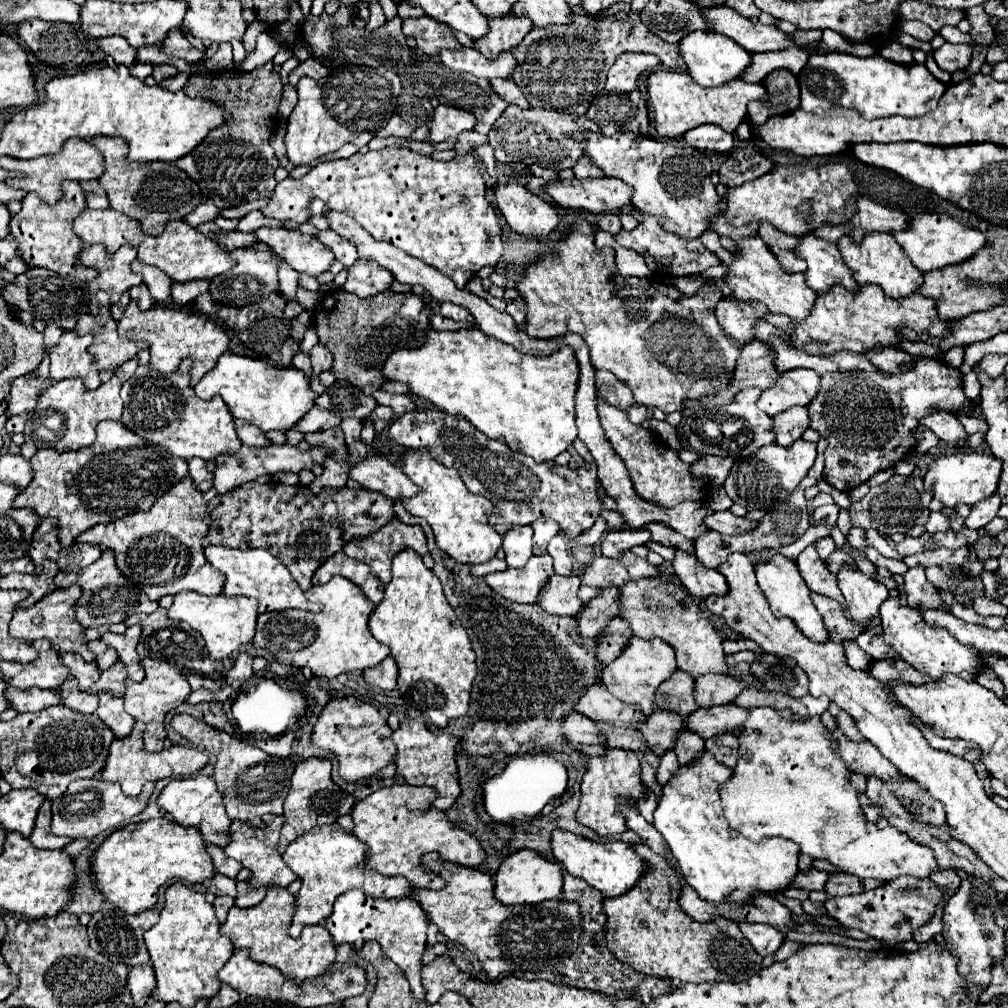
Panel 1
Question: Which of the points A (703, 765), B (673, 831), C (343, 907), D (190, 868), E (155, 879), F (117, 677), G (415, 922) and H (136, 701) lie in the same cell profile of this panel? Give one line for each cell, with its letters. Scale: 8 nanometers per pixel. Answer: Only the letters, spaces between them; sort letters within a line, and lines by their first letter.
A B
C G
D E
F
H

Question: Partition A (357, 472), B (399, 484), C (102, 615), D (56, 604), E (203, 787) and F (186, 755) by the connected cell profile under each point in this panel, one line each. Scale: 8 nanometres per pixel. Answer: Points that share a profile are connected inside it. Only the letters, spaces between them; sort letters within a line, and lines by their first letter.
A B
C
D
E
F

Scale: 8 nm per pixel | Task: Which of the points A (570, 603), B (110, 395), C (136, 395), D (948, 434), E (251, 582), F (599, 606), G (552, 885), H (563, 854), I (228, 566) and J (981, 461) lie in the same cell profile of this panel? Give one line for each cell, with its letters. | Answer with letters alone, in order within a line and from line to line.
A
B
C
D
E I
F
G
H
J

